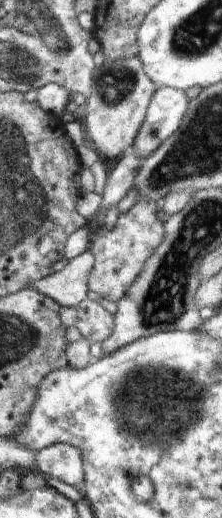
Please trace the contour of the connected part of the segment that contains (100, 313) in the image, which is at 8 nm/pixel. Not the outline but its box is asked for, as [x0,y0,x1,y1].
[74,296,115,344]

